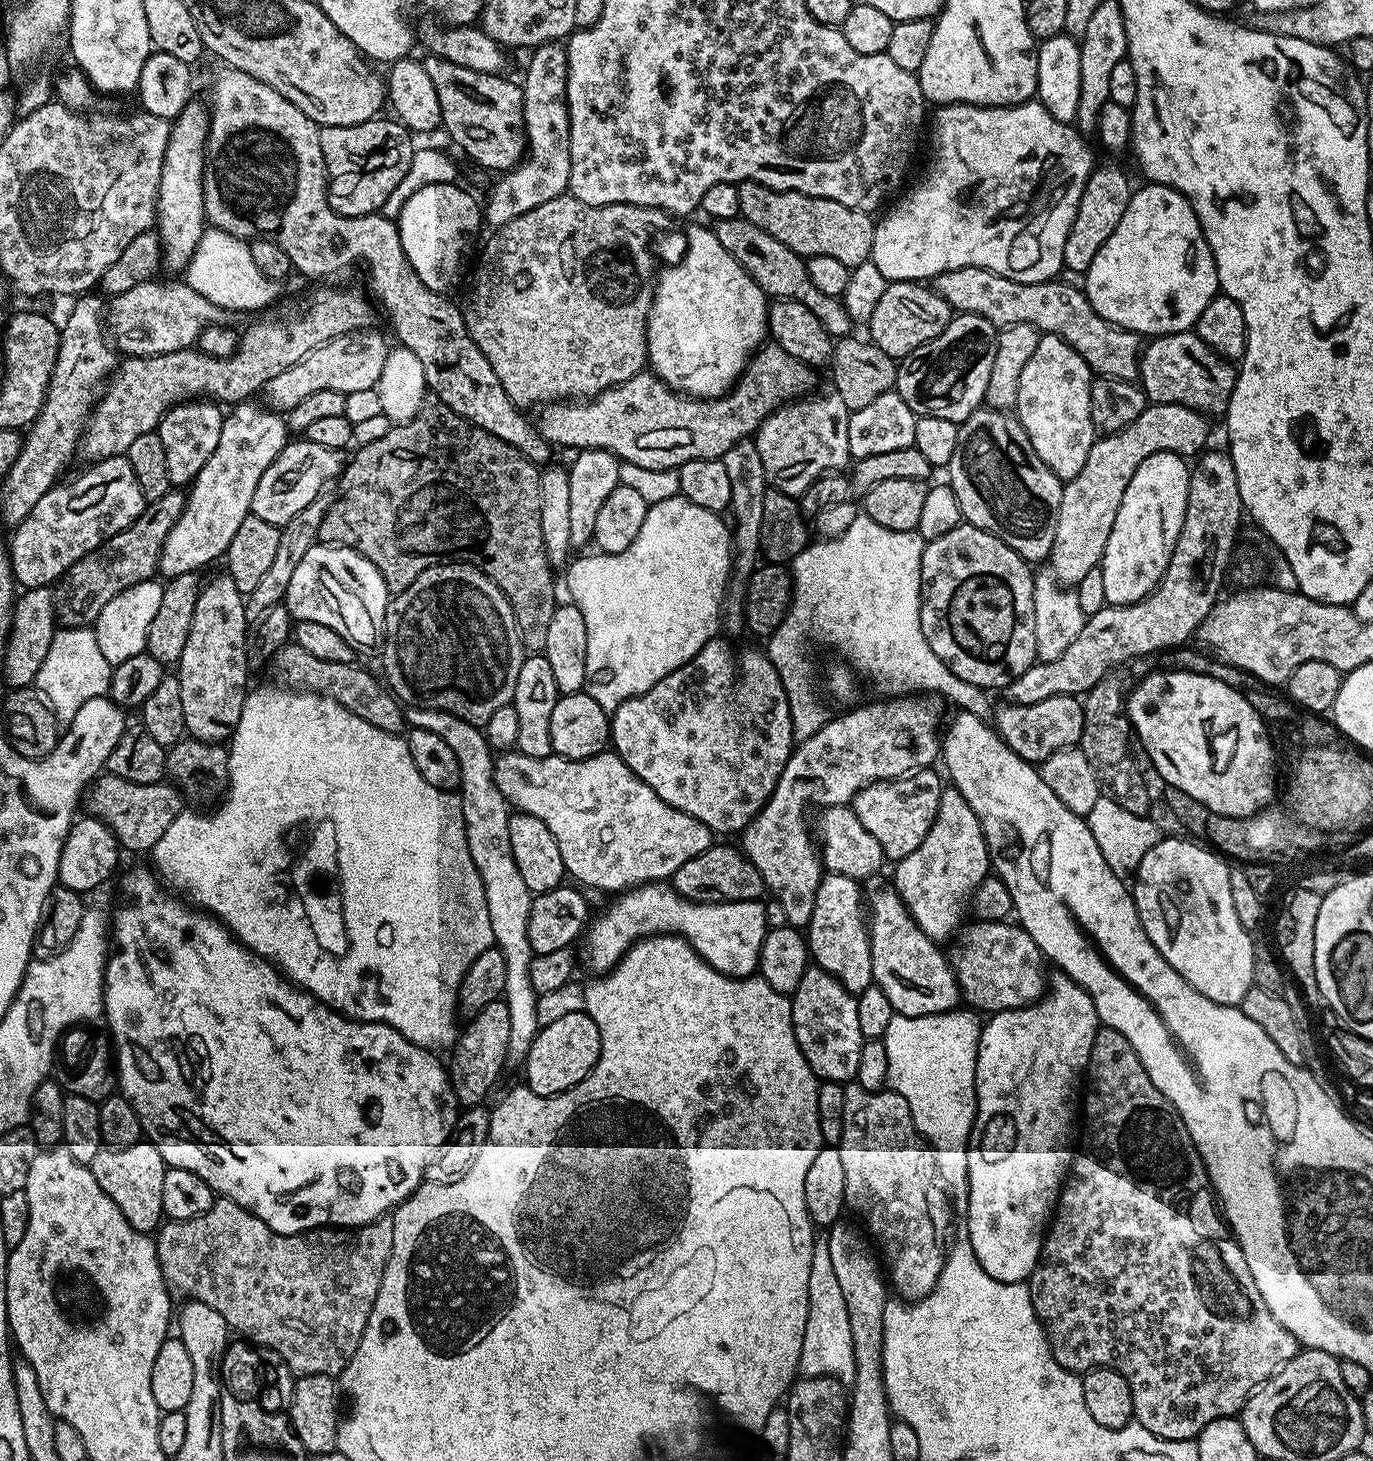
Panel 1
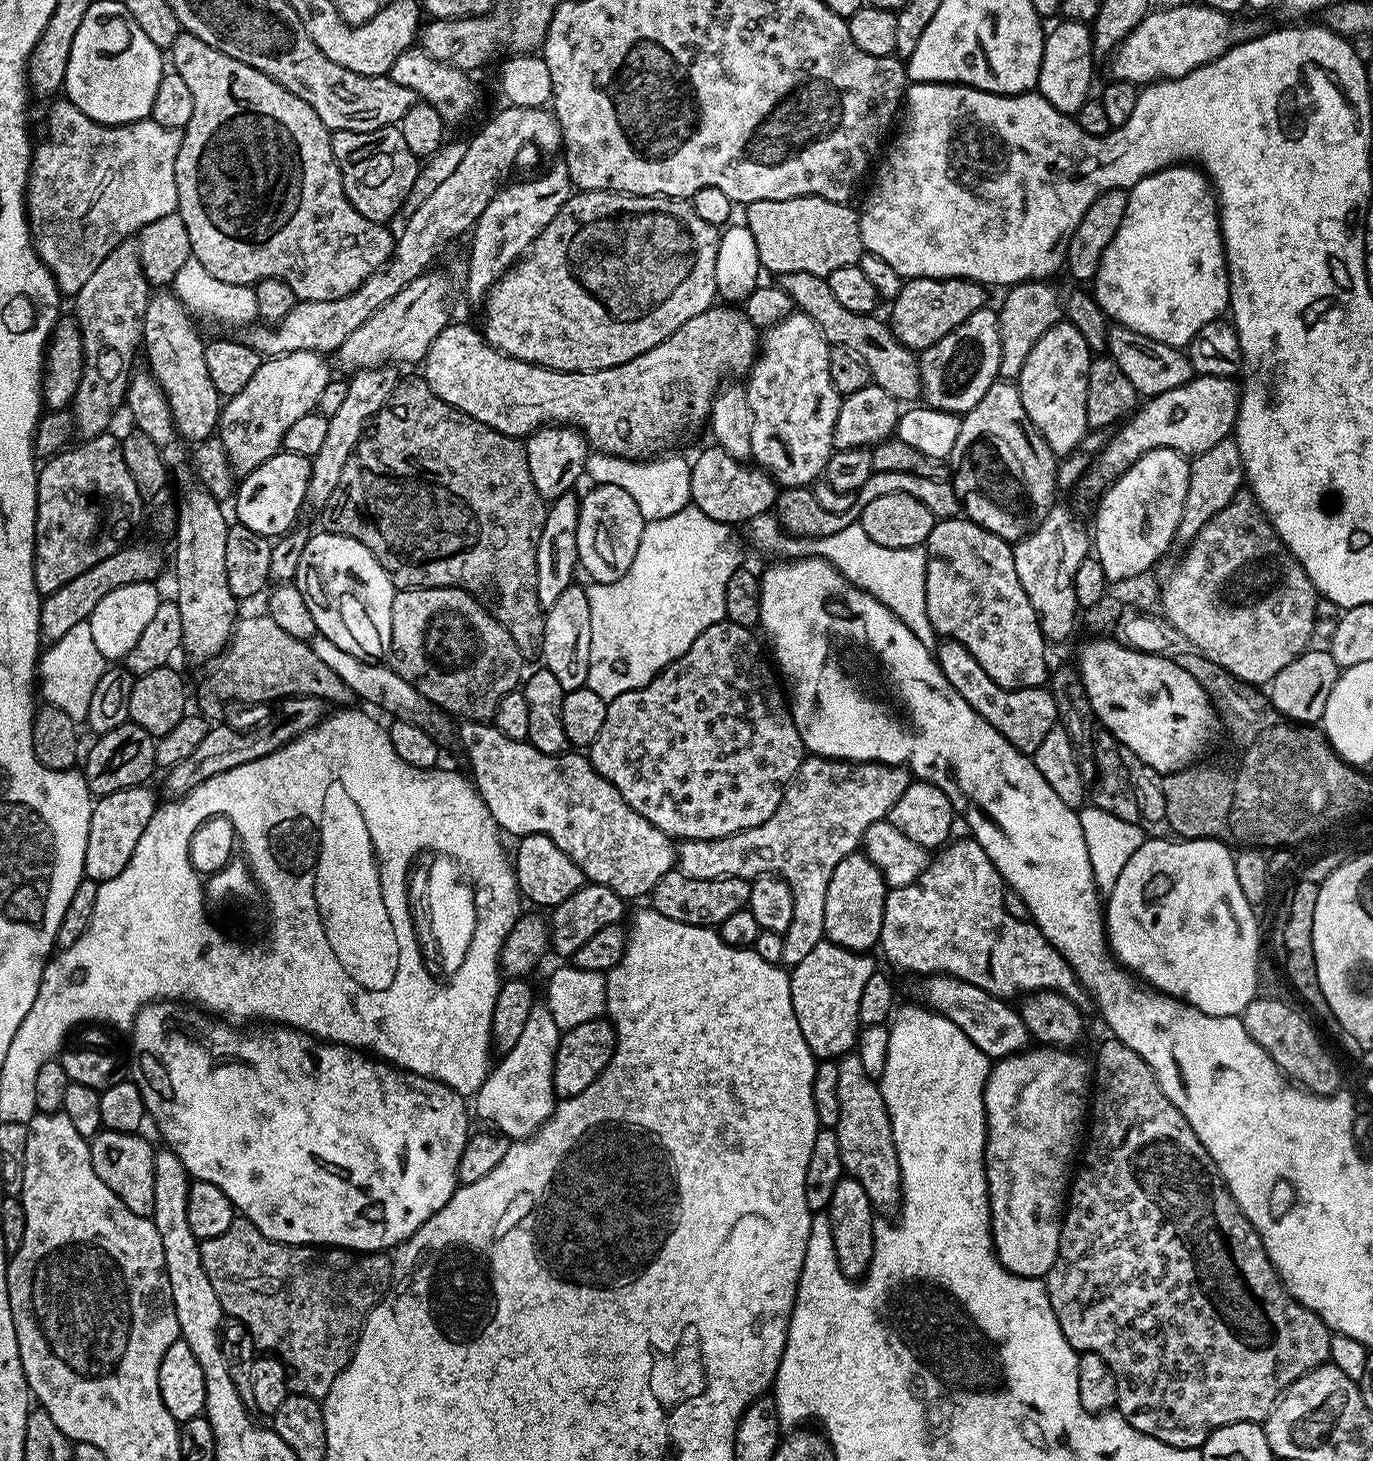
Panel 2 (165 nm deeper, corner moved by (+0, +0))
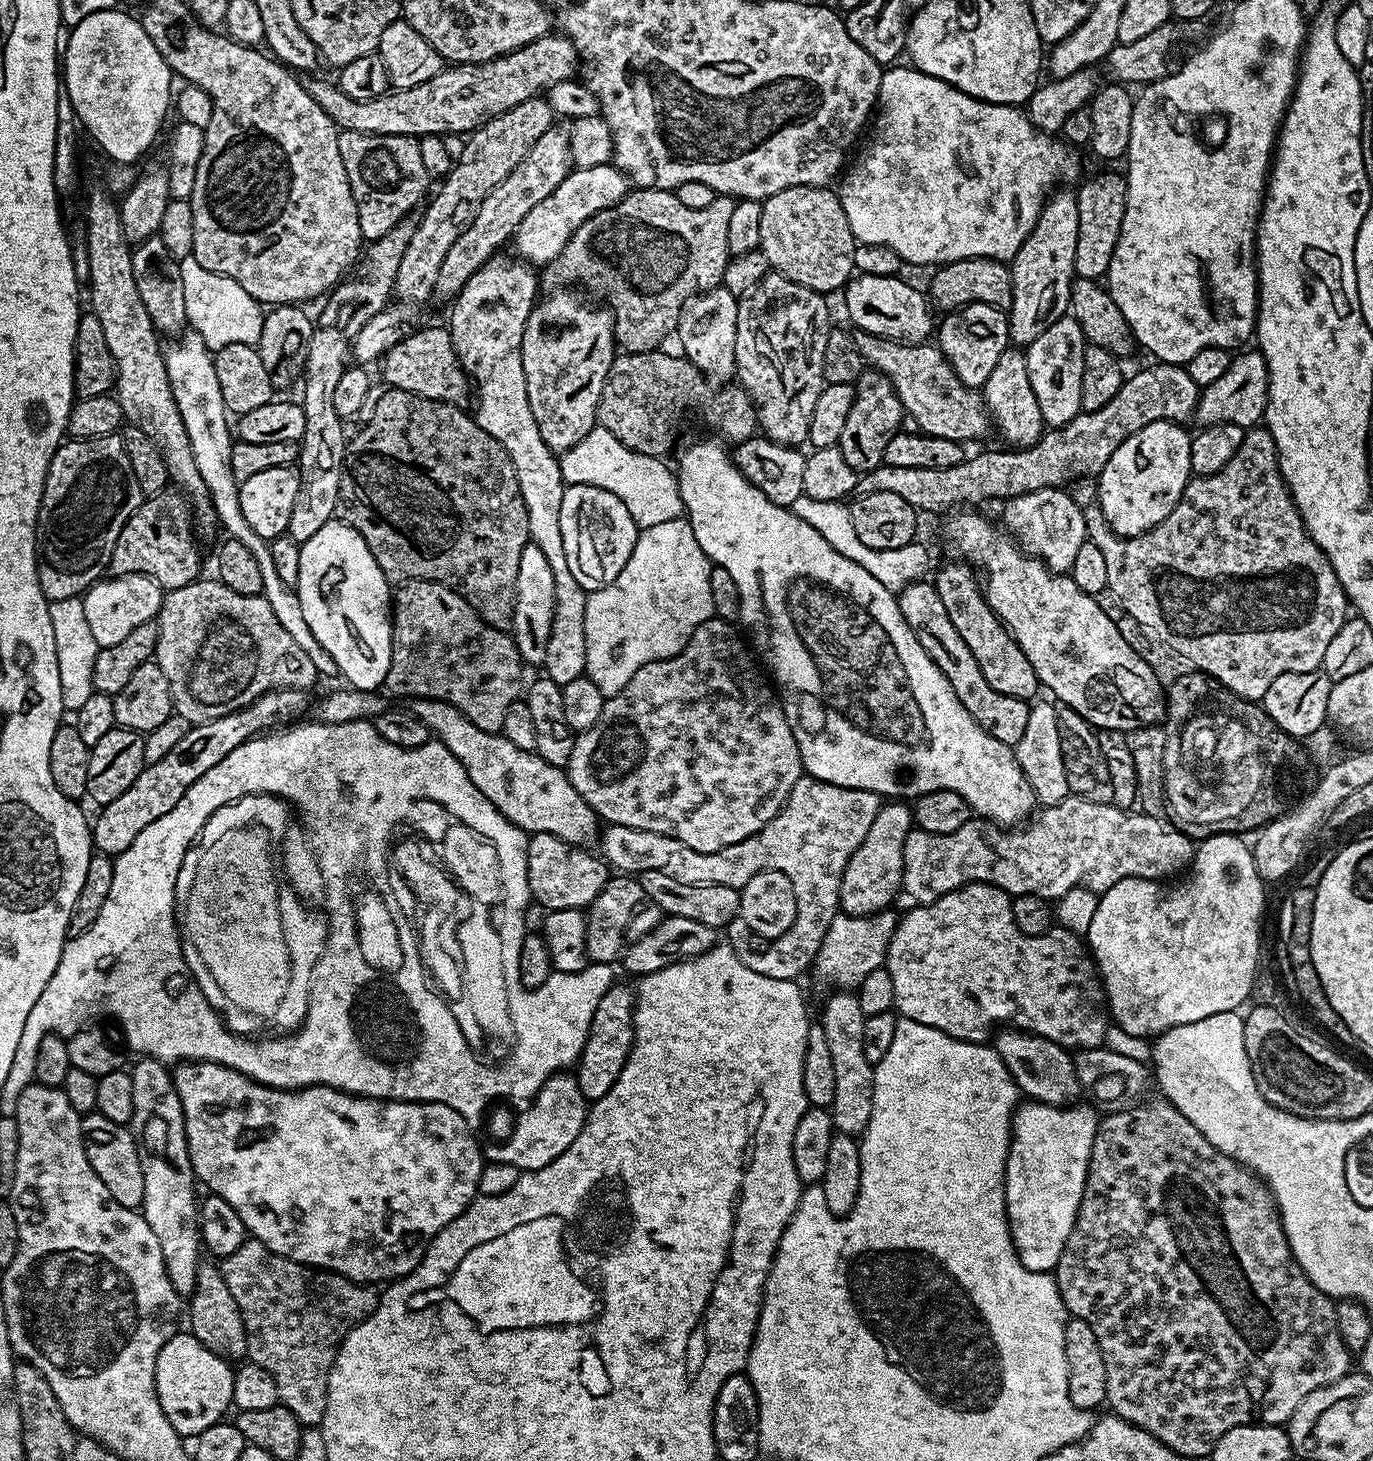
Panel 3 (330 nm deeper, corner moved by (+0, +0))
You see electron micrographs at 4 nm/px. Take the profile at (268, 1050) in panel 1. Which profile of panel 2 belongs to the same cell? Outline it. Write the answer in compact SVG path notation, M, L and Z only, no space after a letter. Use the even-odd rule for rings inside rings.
M153 1002L147 1004L145 1008L141 1008L136 1013L136 1020L132 1023L130 1029L130 1035L132 1035L132 1044L130 1040L130 1079L133 1084L138 1086L138 1090L142 1094L145 1113L151 1119L152 1116L156 1119L156 1128L160 1131L161 1138L168 1143L165 1144L167 1151L173 1152L180 1159L189 1177L197 1180L205 1180L206 1182L214 1182L214 1186L218 1186L218 1190L222 1190L222 1194L226 1194L226 1198L230 1198L230 1202L237 1213L243 1219L247 1220L249 1224L253 1224L266 1238L270 1238L274 1242L278 1242L279 1244L347 1248L357 1254L388 1252L389 1250L399 1248L404 1241L415 1234L418 1226L422 1226L422 1222L426 1222L434 1213L442 1210L442 1206L446 1206L446 1202L450 1202L450 1198L456 1193L458 1187L458 1181L456 1179L458 1158L462 1158L462 1150L466 1146L470 1135L470 1127L468 1128L468 1112L470 1116L470 1108L469 1105L468 1108L464 1105L467 1104L465 1097L460 1096L448 1084L443 1084L441 1080L432 1080L429 1076L419 1076L413 1072L405 1072L371 1054L365 1054L359 1048L349 1048L346 1044L329 1044L327 1040L320 1040L317 1036L311 1036L308 1032L299 1032L296 1028L264 1026L261 1027L264 1028L261 1032L239 1032L236 1028L239 1027L233 1026L223 1019L213 1018L211 1015L205 1014L203 1011L197 1010L192 1006L181 1006L176 1002Z

